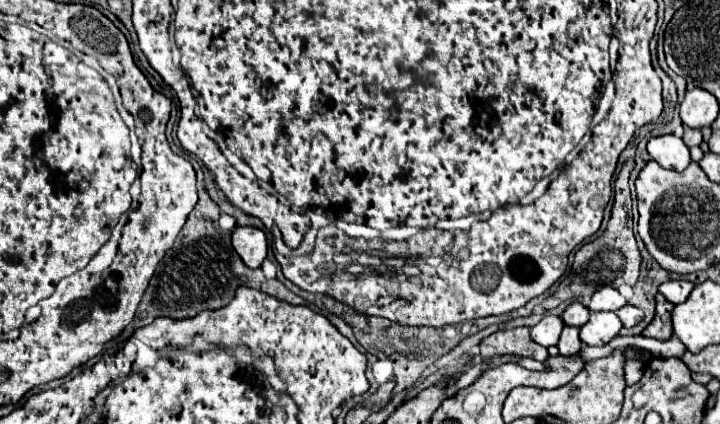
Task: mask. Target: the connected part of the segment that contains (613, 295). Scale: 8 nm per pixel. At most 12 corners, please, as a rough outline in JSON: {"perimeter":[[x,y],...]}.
{"perimeter":[[599,288],[587,308],[617,312],[627,304],[615,288]]}

